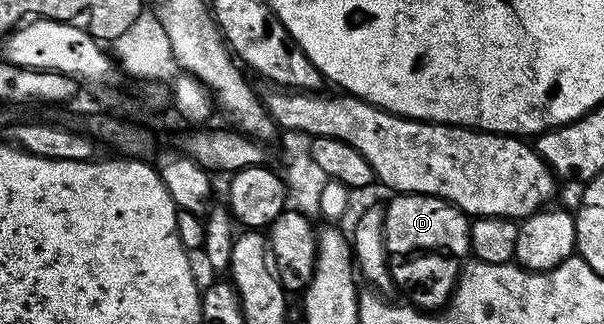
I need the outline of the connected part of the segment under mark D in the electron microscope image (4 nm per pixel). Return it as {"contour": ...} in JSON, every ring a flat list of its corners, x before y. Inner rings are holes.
{"contour":[[397,193,384,206,384,242,396,256,430,250,464,256,472,249,470,218,460,207,453,206,444,198,435,198,429,194]]}

